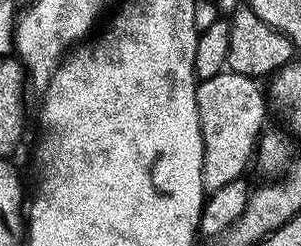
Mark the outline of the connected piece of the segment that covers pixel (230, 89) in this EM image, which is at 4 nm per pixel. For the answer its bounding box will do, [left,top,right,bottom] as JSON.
[197,70,270,193]

